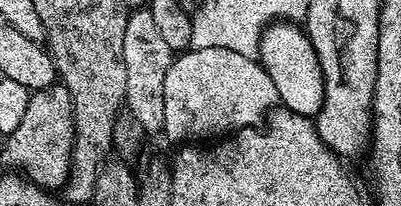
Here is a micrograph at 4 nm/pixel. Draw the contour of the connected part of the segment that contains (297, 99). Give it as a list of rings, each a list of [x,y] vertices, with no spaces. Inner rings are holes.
[[[291,21],[272,23],[261,37],[257,59],[273,79],[279,103],[286,110],[308,117],[318,115],[323,104],[323,74],[317,61],[317,53],[302,26]]]

